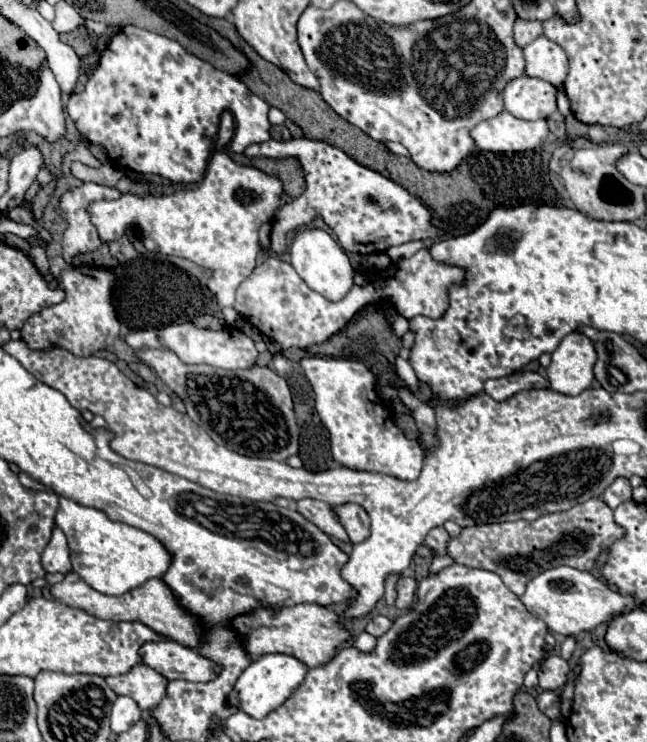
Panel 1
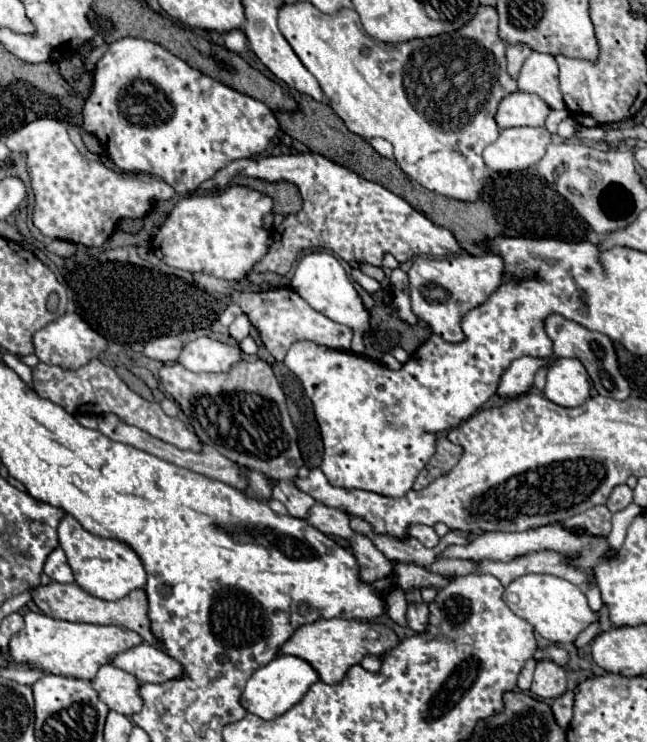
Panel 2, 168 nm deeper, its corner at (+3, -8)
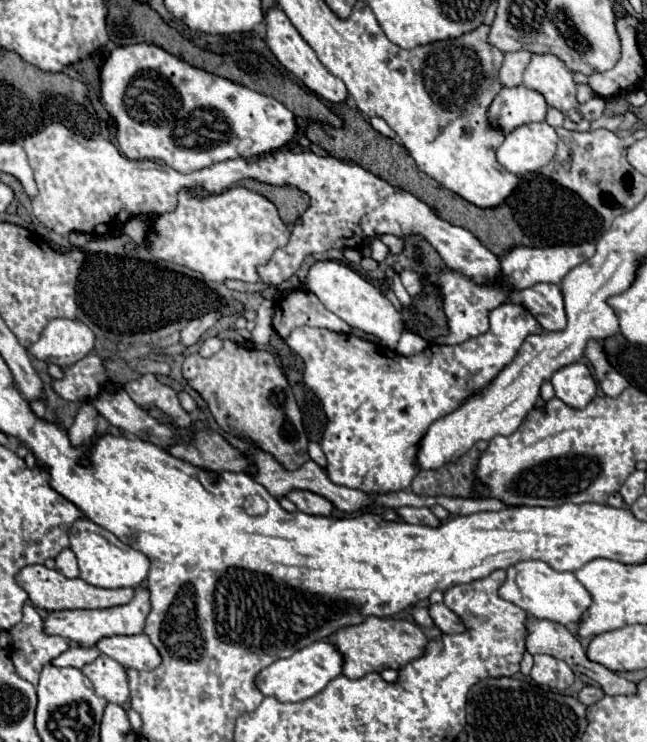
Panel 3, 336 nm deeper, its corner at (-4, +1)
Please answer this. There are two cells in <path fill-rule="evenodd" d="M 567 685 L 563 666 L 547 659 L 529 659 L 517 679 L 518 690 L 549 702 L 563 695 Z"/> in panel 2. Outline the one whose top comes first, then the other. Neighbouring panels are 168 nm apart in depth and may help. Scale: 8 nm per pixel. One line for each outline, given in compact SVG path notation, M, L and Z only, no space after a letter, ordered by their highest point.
M534 658L526 661L525 666L519 672L517 679L517 688L521 692L529 693L530 687L532 687L533 674L535 672L537 660Z
M547 659L537 660L530 687L531 695L550 702L563 695L568 690L567 685L563 666Z

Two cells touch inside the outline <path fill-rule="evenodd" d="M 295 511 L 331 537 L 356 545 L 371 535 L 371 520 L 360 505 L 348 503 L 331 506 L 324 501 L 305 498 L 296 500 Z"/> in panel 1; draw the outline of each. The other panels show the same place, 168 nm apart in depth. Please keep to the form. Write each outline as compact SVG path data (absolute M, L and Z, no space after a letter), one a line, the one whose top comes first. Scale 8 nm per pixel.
M305 498L296 500L294 508L295 511L301 513L313 525L324 531L324 533L335 537L337 540L339 539L339 541L349 542L348 534L340 521L338 521L332 506L328 505L328 503L317 499Z
M348 503L332 506L332 509L348 534L349 543L363 543L371 535L371 520L360 505Z

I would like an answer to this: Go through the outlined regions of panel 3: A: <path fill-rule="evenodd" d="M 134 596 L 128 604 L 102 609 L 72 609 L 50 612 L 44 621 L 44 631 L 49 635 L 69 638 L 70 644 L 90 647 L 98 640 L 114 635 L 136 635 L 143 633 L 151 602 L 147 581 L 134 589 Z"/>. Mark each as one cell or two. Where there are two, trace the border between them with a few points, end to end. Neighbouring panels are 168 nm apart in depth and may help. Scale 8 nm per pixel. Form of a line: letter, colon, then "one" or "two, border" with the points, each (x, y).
A: one

